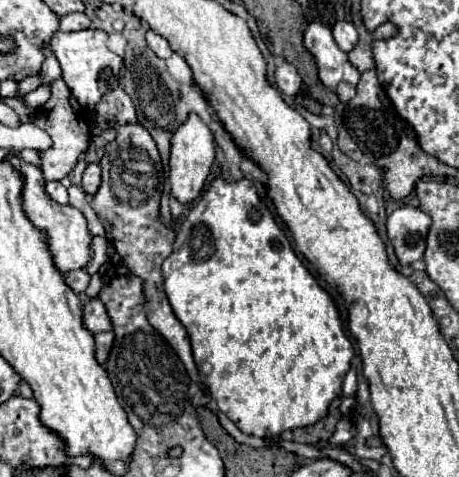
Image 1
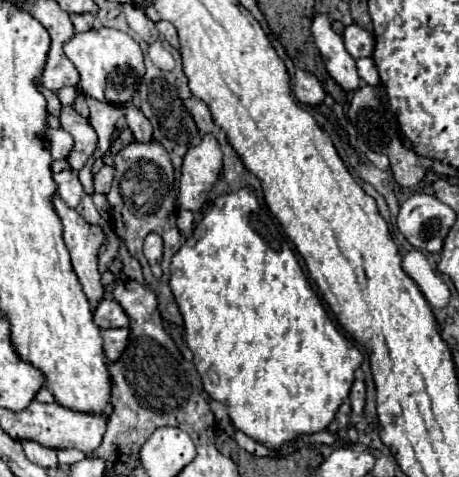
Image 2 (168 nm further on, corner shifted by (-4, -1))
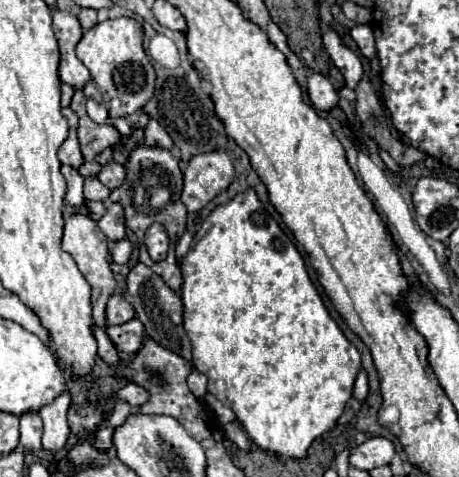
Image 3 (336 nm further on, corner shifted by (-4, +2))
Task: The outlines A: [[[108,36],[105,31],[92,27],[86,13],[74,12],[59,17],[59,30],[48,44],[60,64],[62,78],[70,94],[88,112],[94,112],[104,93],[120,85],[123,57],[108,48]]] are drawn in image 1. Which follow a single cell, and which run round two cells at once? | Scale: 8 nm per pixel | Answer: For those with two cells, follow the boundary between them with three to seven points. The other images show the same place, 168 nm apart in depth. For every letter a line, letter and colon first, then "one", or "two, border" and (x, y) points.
A: two, border (91, 27), (75, 31), (58, 30)

